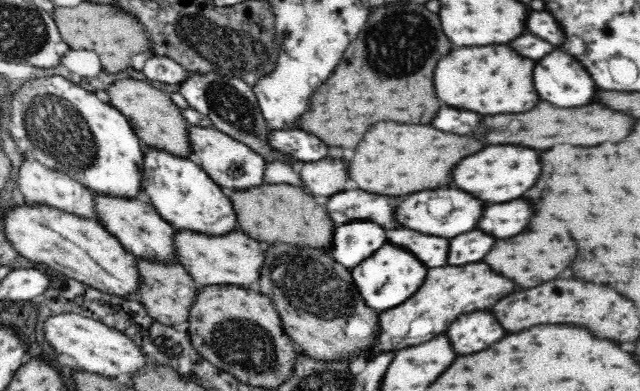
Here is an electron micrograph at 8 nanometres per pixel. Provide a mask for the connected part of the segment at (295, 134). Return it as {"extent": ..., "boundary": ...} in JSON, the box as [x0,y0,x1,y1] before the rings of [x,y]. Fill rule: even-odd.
{"extent":[268,128,328,163],"boundary":[[[300,128],[272,129],[268,143],[274,151],[288,153],[302,163],[316,162],[328,156],[328,146],[318,136]]]}

